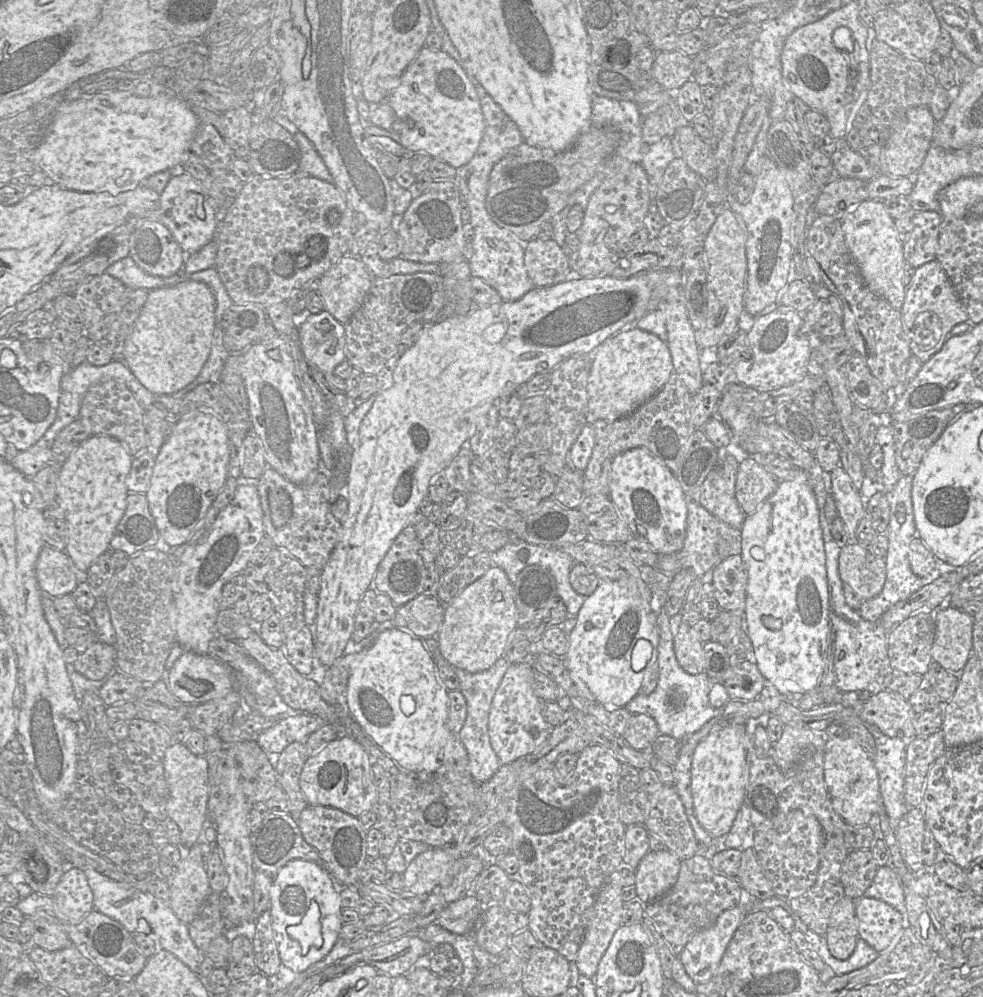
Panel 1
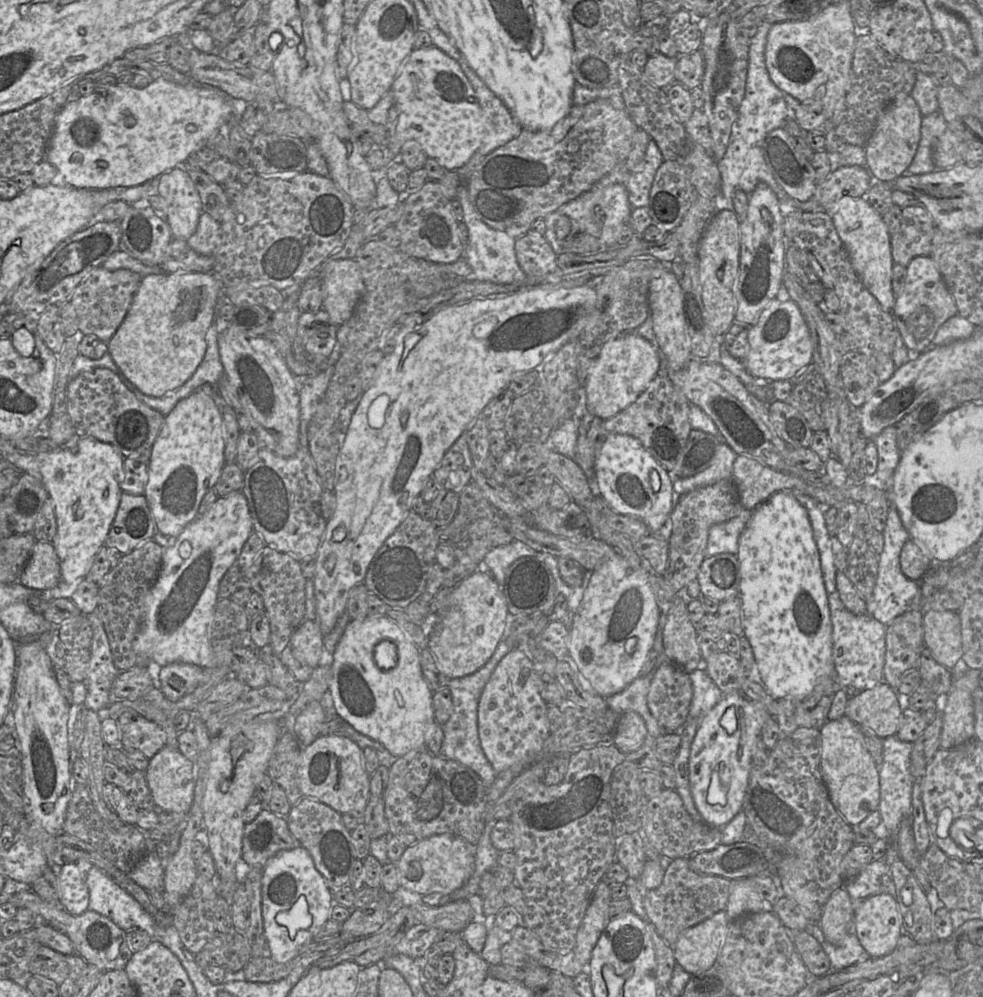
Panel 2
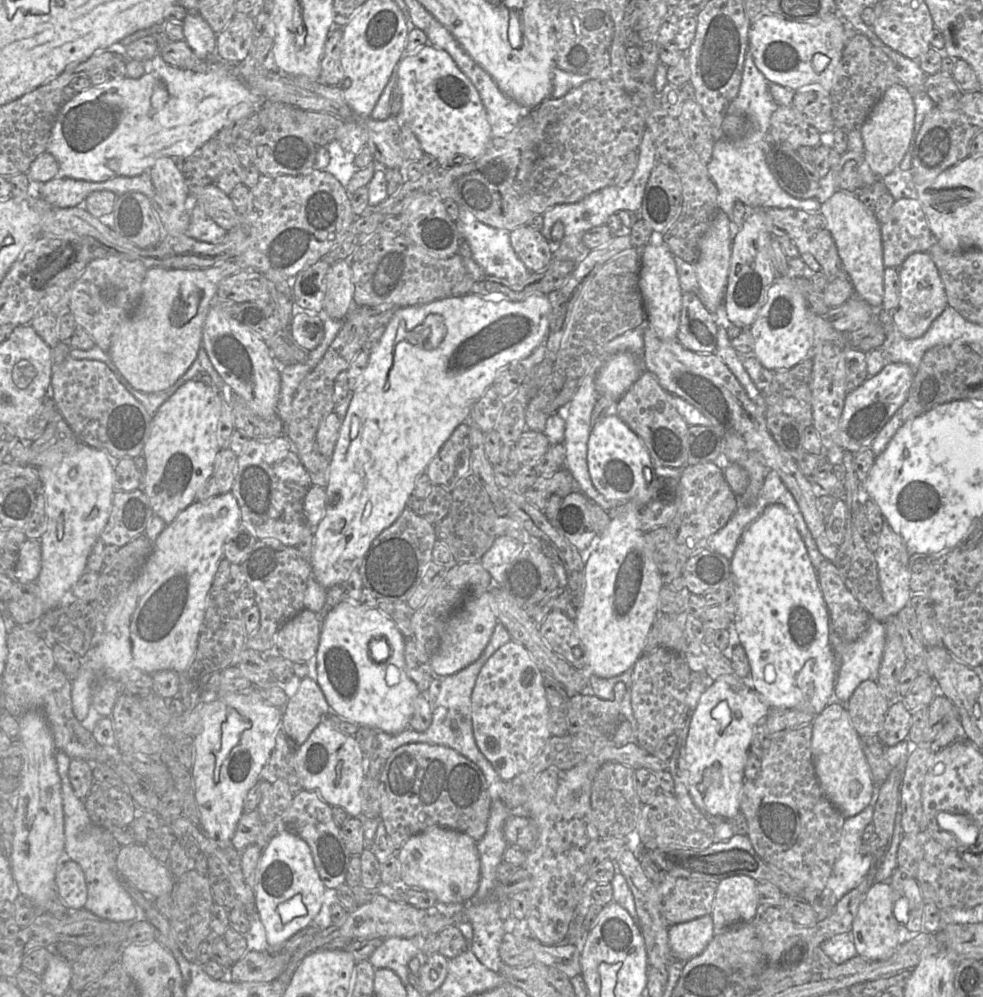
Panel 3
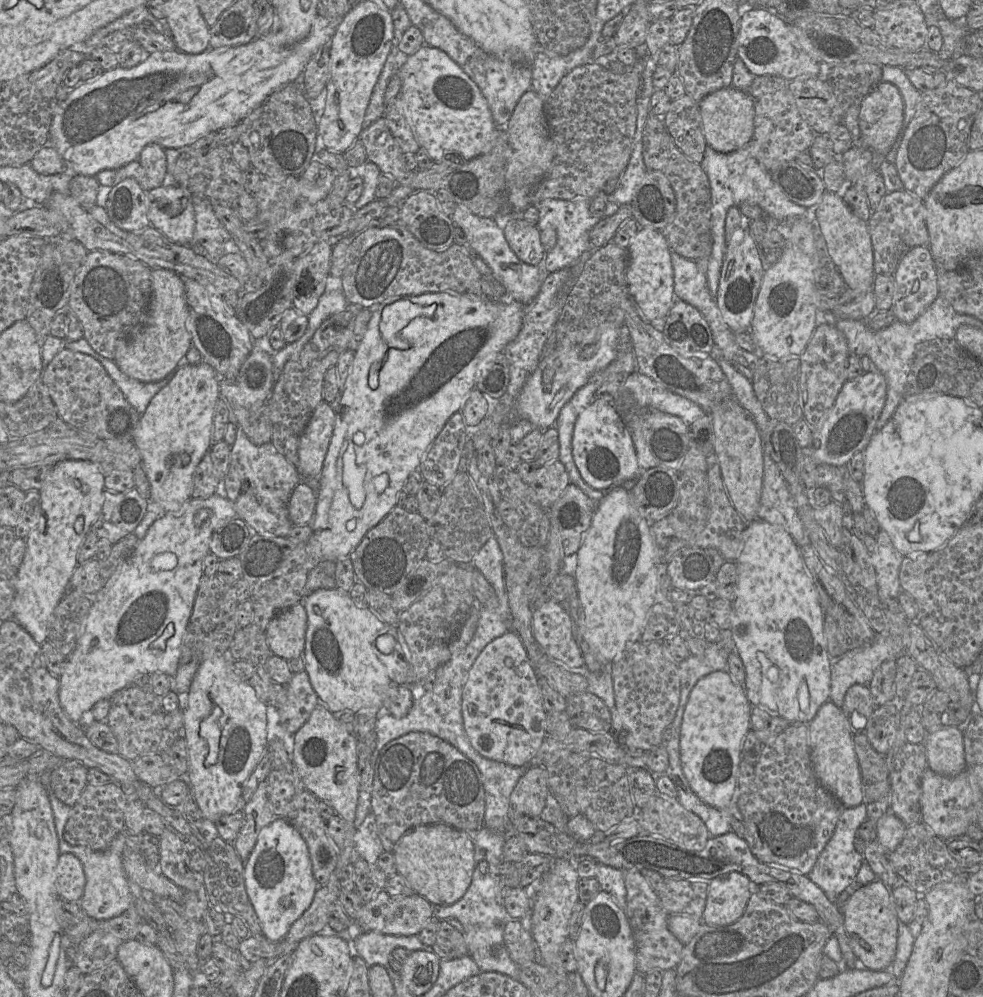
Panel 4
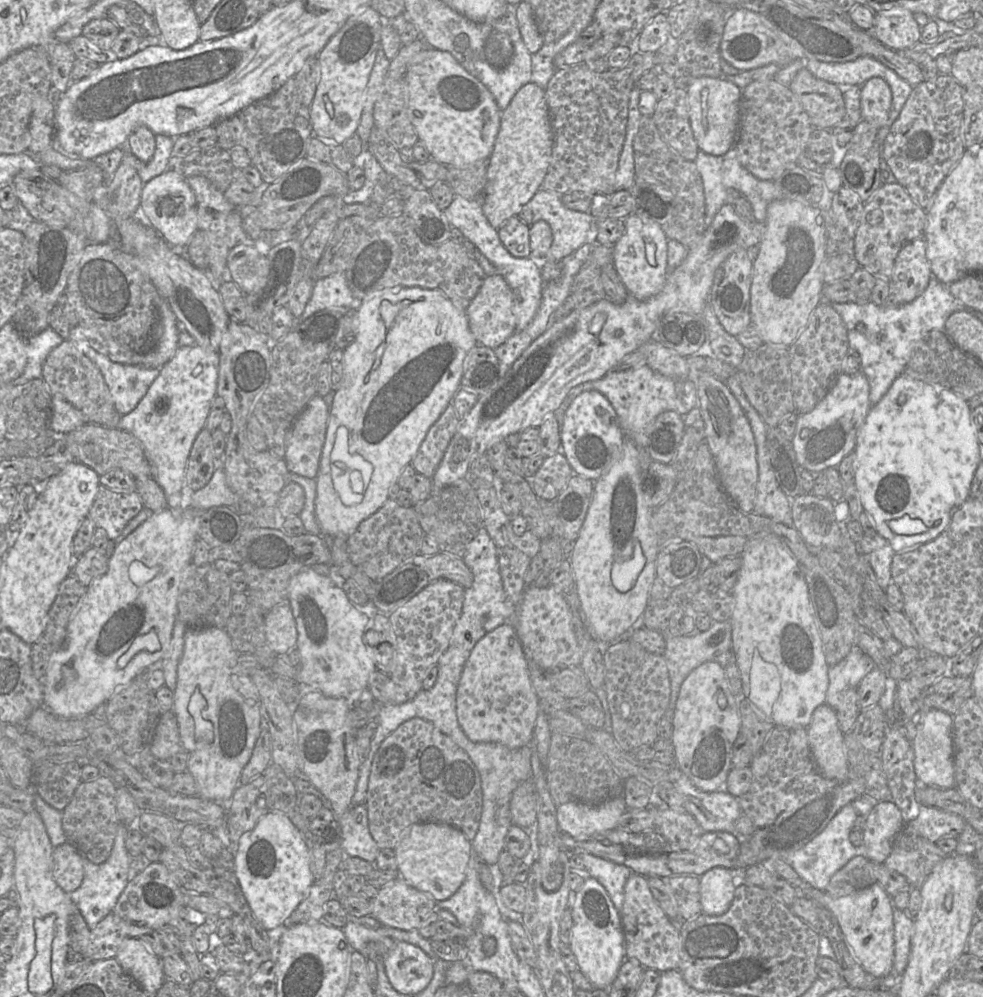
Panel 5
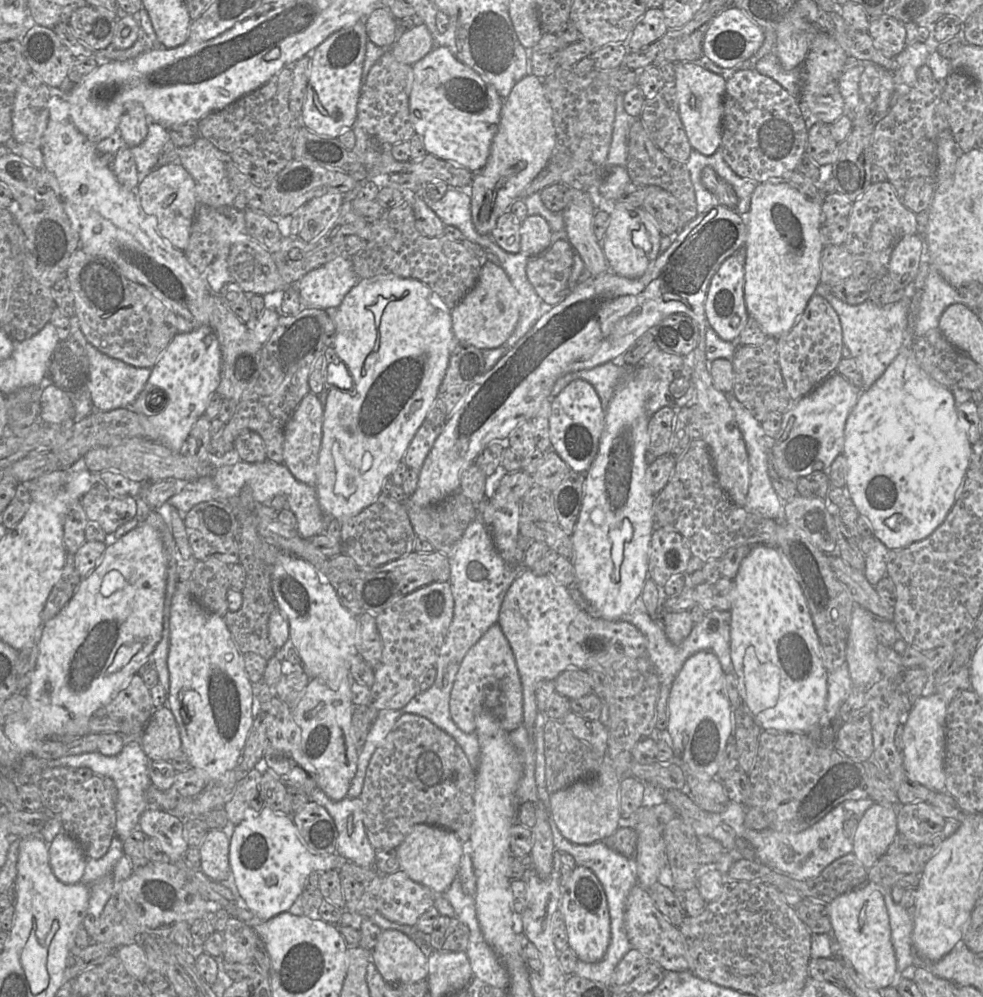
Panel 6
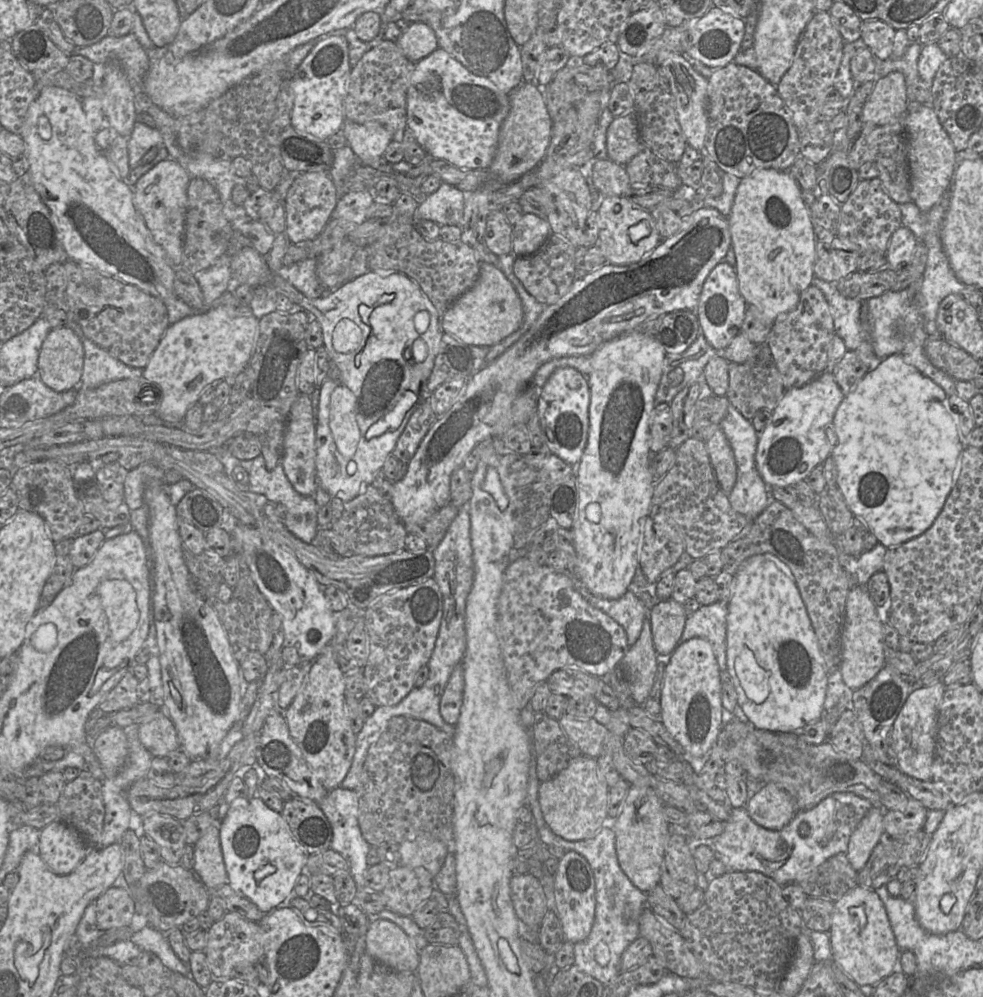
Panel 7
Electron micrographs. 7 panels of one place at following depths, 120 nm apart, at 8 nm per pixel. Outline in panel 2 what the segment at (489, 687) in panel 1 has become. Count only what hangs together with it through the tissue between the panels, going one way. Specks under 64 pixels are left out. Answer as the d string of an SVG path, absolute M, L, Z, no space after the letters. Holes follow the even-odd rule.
M504 639L498 644L489 661L478 671L463 677L450 680L448 688L453 699L453 711L449 719L443 724L444 738L440 754L460 762L474 770L482 779L484 786L488 789L496 779L497 773L487 759L479 738L478 732L478 706L485 685L490 679L493 671L500 660L512 649Z

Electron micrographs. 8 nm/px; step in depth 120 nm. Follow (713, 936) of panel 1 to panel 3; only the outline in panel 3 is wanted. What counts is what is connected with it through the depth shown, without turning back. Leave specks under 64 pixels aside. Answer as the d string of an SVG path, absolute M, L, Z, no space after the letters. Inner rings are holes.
M705 915L670 926L669 946L676 960L685 962L699 955L715 934L711 915Z

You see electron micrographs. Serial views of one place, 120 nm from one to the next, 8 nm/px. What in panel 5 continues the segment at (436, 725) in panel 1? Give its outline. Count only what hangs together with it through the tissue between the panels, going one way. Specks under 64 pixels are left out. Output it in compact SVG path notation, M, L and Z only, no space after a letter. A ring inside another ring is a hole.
M309 567L291 578L287 602L296 622L296 648L303 665L297 674L297 683L325 695L342 698L367 689L369 676L377 670L364 638L370 627L370 618L351 603L342 587Z

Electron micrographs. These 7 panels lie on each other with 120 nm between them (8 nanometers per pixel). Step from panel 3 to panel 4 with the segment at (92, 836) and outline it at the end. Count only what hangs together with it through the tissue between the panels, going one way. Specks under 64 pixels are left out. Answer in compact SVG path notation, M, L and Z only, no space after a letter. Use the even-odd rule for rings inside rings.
M45 770L43 772L34 773L34 775L27 775L26 778L37 778L47 791L53 811L60 853L74 854L83 865L86 885L83 896L79 901L81 908L87 917L95 920L108 920L119 916L131 905L134 905L135 902L134 893L131 890L131 882L125 874L122 863L123 855L126 850L123 831L114 837L109 847L104 851L95 851L89 847L69 844L64 838L64 829L71 813L71 807L61 802L55 795L51 787L50 775L51 771Z

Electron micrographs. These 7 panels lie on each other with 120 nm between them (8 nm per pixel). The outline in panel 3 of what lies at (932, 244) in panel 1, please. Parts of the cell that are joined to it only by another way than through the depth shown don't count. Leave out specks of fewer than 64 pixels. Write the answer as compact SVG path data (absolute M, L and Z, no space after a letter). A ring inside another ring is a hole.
M916 198L895 200L886 222L881 224L883 264L885 268L899 268L915 252L927 252L932 245L932 232L927 216Z

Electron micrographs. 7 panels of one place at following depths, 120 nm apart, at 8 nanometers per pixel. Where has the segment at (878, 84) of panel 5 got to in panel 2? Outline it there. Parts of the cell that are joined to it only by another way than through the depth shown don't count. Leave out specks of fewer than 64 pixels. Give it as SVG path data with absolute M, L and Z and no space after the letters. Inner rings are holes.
M899 94L879 115L865 145L866 168L874 180L892 183L907 172L921 139L923 115L910 94Z

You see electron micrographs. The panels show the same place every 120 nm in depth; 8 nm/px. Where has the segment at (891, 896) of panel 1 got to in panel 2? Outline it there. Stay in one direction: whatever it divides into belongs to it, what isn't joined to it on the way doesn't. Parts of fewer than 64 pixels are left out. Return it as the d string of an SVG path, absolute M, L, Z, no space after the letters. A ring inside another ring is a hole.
M873 860L853 880L844 884L854 903L877 894L888 893L895 897L896 887L890 866L883 860Z

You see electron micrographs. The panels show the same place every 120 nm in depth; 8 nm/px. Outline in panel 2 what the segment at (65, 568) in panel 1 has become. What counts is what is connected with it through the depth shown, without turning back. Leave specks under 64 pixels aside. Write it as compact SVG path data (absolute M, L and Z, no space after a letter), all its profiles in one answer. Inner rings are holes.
M37 541L18 578L32 590L50 591L61 581L60 562L52 543Z

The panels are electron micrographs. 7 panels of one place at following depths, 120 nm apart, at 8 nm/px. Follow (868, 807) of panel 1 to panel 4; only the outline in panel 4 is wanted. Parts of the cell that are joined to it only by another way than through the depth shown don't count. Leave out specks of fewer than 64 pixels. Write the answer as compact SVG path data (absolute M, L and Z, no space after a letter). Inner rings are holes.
M832 701L825 702L808 724L808 741L812 767L820 784L844 807L862 804L861 773L854 750L853 734L841 708Z

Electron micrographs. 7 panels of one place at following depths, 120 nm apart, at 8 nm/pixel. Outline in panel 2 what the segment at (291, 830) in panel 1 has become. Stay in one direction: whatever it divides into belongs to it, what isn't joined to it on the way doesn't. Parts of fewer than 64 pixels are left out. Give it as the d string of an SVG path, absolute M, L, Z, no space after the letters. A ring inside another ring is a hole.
M263 809L252 822L245 824L242 859L249 867L263 869L278 852L300 846L288 828L286 817Z

